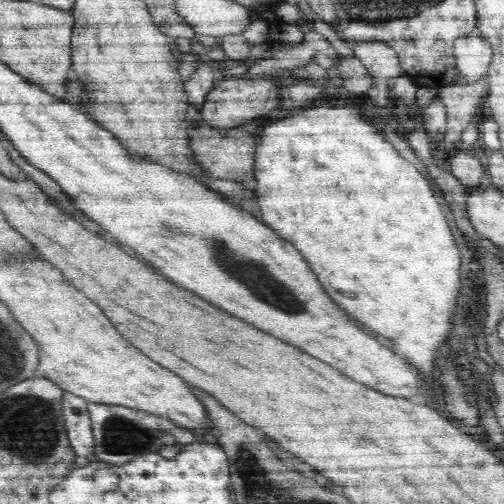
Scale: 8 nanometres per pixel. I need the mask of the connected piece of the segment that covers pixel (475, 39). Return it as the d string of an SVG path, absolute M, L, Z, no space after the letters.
M477 33L457 38L453 53L459 74L463 77L462 85L472 85L486 75L493 55L488 41Z

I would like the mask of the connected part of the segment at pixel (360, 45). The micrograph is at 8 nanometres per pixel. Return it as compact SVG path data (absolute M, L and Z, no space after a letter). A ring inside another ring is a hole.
M372 40L353 43L353 56L367 68L374 80L368 96L376 106L387 106L392 95L388 80L405 74L400 66L398 53L387 42Z

